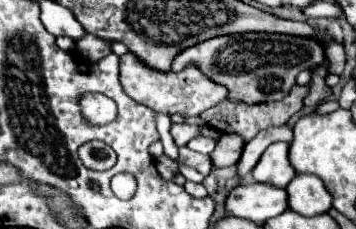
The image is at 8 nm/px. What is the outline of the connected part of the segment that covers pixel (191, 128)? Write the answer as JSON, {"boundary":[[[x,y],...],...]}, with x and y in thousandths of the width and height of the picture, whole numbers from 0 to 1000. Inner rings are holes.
{"boundary":[[[525,537],[483,541],[478,576],[483,576],[483,594],[489,594],[489,611],[494,611],[500,638],[517,638],[534,603],[545,603],[556,585],[579,585],[579,594],[607,603],[607,611],[612,611],[612,594],[624,590],[621,576],[601,568],[596,555],[590,559],[581,541],[570,550],[531,546]]]}

